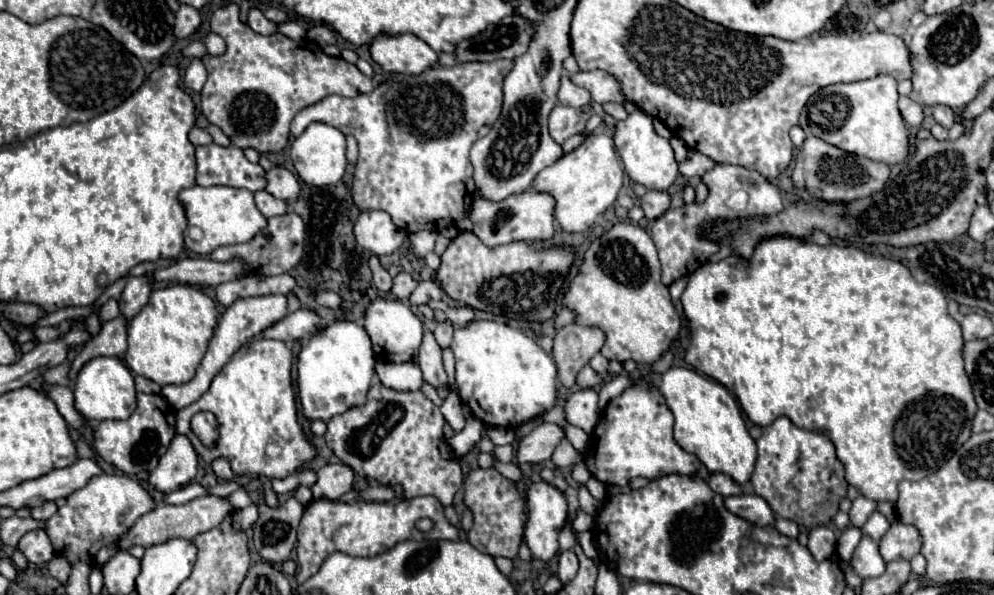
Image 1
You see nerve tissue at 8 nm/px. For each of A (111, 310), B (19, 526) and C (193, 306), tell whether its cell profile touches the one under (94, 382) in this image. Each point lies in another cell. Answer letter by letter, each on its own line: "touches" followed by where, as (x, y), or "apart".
A: apart
B: apart
C: touches (129, 369)

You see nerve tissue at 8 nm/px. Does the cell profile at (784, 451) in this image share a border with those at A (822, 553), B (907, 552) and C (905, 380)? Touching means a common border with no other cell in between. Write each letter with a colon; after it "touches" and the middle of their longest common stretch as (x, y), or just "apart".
A: touches (818, 525)
B: apart
C: touches (817, 432)

